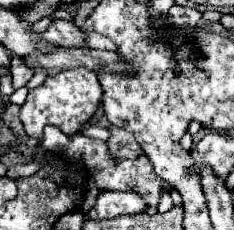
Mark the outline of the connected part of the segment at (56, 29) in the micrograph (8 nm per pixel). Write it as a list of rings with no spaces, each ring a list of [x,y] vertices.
[[[53,20],[49,30],[45,34],[41,34],[45,40],[53,42],[55,46],[61,44],[61,48],[69,48],[69,46],[81,46],[85,44],[85,34],[79,32],[79,28],[71,22],[65,20]]]

